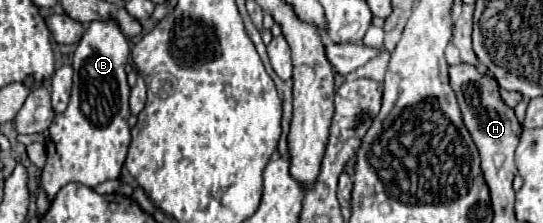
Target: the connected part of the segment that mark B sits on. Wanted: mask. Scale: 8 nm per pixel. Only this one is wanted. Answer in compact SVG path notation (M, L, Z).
M113 20L91 22L73 54L73 90L71 102L63 114L57 114L49 126L47 162L41 174L43 190L55 198L63 184L79 182L97 186L107 180L119 180L121 168L131 144L131 128L127 124L129 94L125 66L129 60L129 44Z

